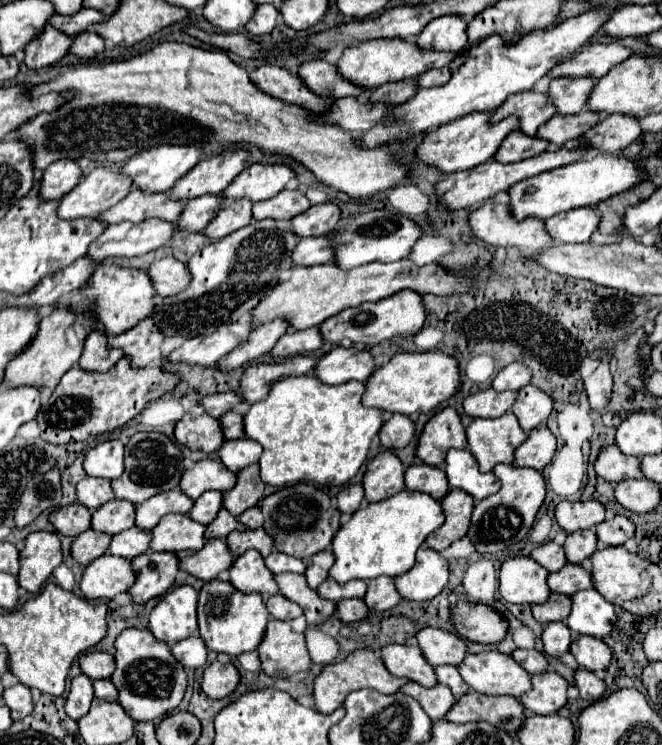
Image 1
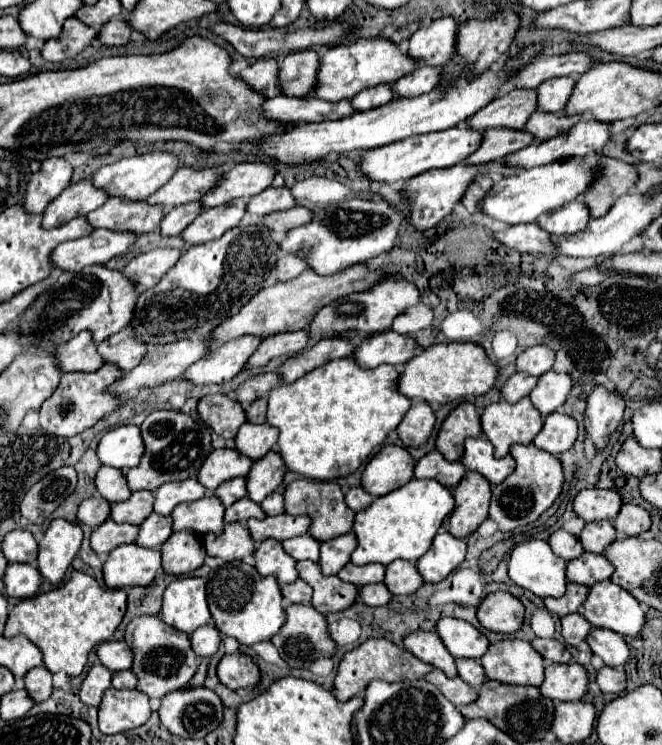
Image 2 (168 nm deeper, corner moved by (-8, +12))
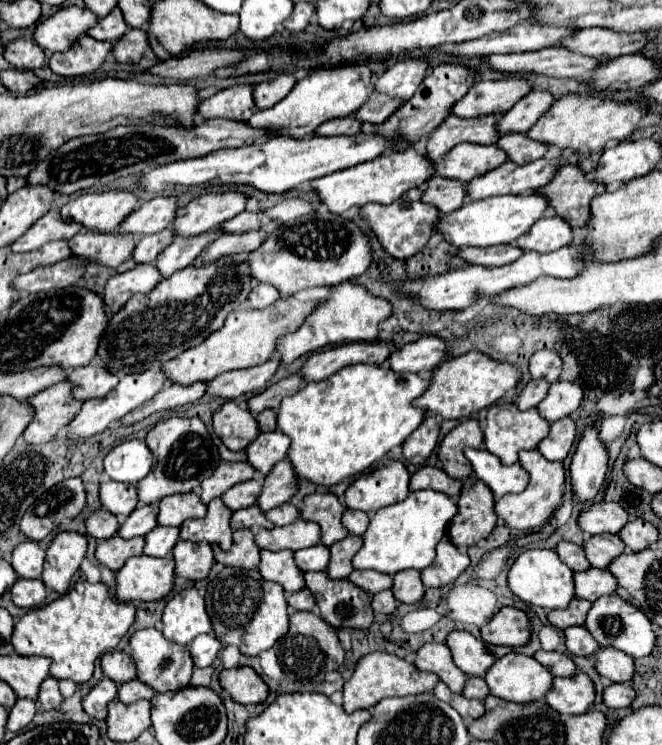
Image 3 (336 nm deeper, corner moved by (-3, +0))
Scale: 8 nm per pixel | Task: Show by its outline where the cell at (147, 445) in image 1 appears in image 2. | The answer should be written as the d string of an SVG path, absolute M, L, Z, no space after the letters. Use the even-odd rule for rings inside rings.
M175 410L151 412L141 424L141 434L145 440L145 456L137 468L125 472L129 488L155 492L161 484L171 480L185 480L197 476L203 460L211 454L211 430L201 420L193 420L189 414Z

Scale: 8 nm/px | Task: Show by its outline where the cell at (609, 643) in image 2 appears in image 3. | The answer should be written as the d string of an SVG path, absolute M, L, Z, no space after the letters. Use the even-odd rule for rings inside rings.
M600 648L592 658L600 676L612 682L630 682L634 674L634 660L624 652L616 648Z

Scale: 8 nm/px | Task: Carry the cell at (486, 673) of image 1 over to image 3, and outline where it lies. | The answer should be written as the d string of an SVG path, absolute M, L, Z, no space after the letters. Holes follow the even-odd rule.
M510 652L498 658L484 676L490 694L512 702L534 702L546 696L552 674L534 658Z

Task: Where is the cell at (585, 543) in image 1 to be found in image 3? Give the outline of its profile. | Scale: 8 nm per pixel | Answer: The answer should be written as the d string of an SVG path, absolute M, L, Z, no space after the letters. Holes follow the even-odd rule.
M598 534L584 544L586 558L594 568L606 568L616 556L624 552L624 544L616 534Z

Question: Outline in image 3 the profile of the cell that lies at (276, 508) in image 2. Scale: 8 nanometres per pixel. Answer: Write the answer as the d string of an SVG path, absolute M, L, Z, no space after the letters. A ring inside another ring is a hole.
M282 504L282 506L276 506L272 510L266 512L266 518L274 524L274 526L286 526L286 524L292 524L294 520L298 520L298 508L296 506L290 506L290 504Z

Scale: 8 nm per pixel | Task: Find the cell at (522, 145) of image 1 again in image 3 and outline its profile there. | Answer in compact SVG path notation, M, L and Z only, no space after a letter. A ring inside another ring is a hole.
M458 144L454 150L446 154L446 158L438 164L438 174L446 178L456 178L468 184L470 180L498 168L508 160L506 152L494 146L482 144Z

